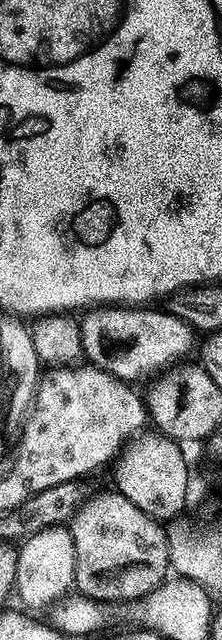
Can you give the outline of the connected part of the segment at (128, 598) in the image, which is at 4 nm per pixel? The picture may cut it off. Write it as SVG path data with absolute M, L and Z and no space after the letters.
M93 493L72 518L70 529L76 553L74 586L83 597L99 602L135 602L148 597L169 577L165 527L120 493Z

